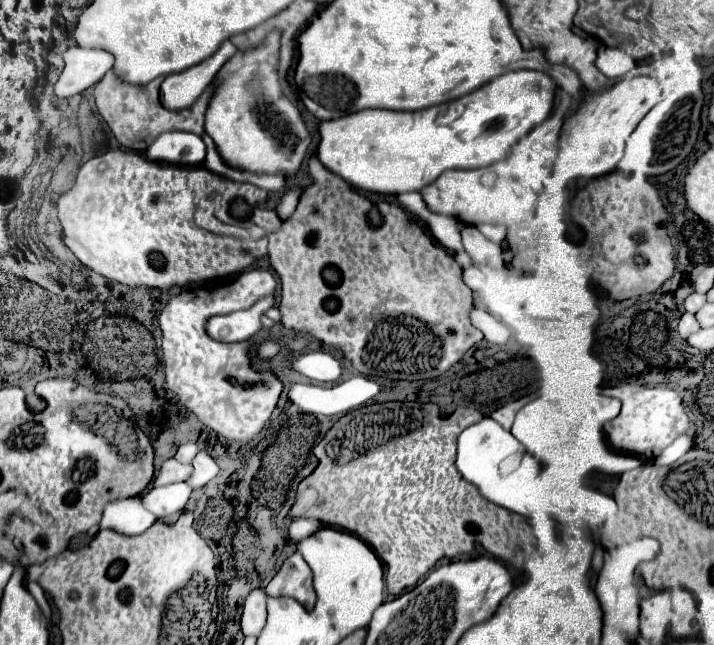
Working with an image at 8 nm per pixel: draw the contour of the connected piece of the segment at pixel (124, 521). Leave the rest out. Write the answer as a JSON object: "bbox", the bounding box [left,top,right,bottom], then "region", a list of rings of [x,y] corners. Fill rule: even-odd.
{"bbox":[100,497,156,535],"region":[[[126,497],[120,501],[112,501],[104,507],[100,529],[112,529],[122,535],[140,535],[154,521],[156,517],[140,505],[138,497]]]}

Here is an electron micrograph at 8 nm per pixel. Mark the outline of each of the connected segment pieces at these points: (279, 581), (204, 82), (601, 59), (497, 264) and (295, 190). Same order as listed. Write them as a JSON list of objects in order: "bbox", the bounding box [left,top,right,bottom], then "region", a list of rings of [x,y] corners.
[{"bbox":[266,553,316,611],"region":[[[294,553],[284,561],[280,571],[266,585],[266,595],[270,597],[286,595],[308,607],[308,611],[312,609],[312,605],[316,603],[316,593],[312,587],[312,571],[300,553]]]},{"bbox":[160,41,236,111],"region":[[[224,41],[220,45],[220,49],[212,57],[208,57],[206,61],[186,69],[184,73],[168,75],[162,83],[162,89],[160,89],[162,105],[172,111],[192,107],[196,103],[196,99],[200,97],[200,93],[204,93],[204,89],[212,83],[212,79],[216,77],[220,67],[234,53],[236,53],[236,47],[230,41]]]},{"bbox":[596,47,636,79],"region":[[[600,47],[598,49],[598,59],[596,59],[596,67],[610,79],[622,77],[626,73],[630,73],[636,63],[632,57],[628,57],[624,51],[620,49],[612,49],[612,47]]]},{"bbox":[462,227,504,269],"region":[[[466,227],[462,231],[462,245],[476,265],[488,265],[494,269],[504,267],[502,247],[486,239],[476,227]]]},{"bbox":[276,186,301,221],"region":[[[292,186],[288,188],[284,194],[284,197],[280,199],[280,205],[278,205],[278,209],[276,209],[276,211],[278,211],[278,217],[280,217],[282,221],[286,221],[286,219],[294,213],[300,195],[301,189],[297,186]]]}]

